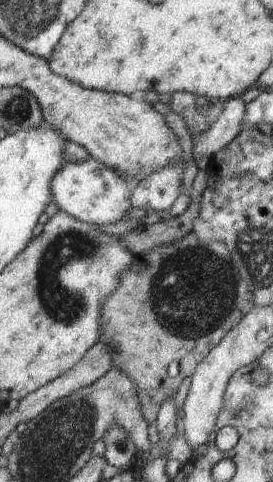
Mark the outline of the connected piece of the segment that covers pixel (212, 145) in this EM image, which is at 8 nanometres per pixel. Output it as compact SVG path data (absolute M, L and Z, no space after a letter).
M235 97L223 102L224 107L213 126L209 127L205 133L193 135L193 160L211 157L228 145L239 133L239 127L243 123L243 113L245 113L245 103L242 97Z

